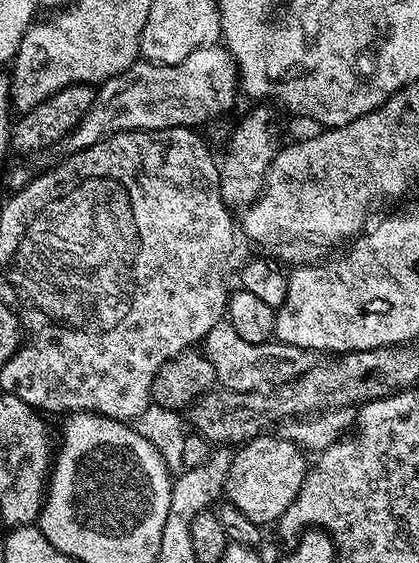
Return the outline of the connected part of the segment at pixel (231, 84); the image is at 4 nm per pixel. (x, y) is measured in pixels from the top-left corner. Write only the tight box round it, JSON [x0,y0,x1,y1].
[122,45,238,131]

